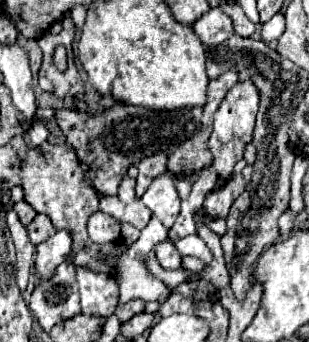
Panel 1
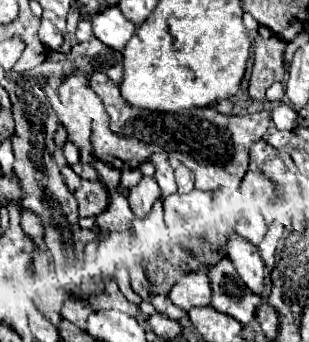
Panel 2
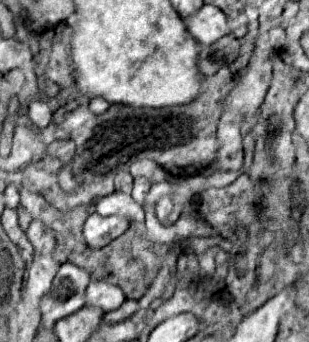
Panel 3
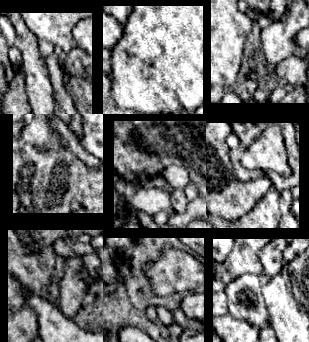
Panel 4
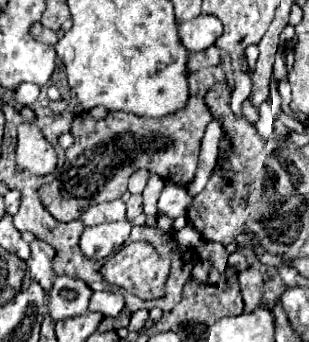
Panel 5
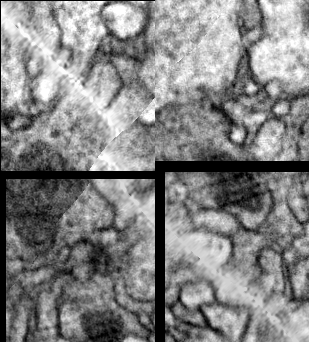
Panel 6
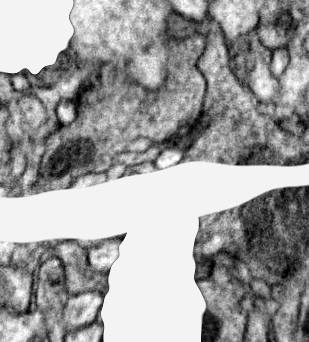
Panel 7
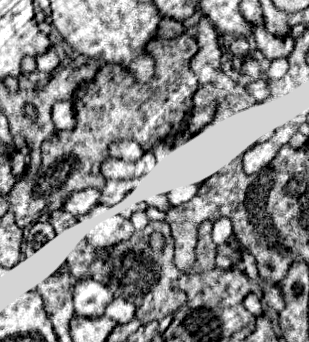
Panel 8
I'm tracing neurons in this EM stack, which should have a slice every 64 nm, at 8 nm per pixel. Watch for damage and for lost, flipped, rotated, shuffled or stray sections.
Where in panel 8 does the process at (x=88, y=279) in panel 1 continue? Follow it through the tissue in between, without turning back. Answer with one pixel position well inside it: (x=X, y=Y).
(x=124, y=312)

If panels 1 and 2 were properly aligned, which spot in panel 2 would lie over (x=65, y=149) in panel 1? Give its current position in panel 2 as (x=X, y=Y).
(x=259, y=152)

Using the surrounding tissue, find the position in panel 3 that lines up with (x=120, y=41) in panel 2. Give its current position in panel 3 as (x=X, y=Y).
(x=204, y=38)

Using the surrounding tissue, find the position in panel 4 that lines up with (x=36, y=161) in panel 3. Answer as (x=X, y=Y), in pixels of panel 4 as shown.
(x=262, y=169)

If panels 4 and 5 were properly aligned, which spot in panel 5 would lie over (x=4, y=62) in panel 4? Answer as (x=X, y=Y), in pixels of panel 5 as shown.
(x=295, y=39)

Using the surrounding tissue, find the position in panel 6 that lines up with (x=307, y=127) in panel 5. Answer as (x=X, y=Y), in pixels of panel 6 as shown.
(x=7, y=122)

